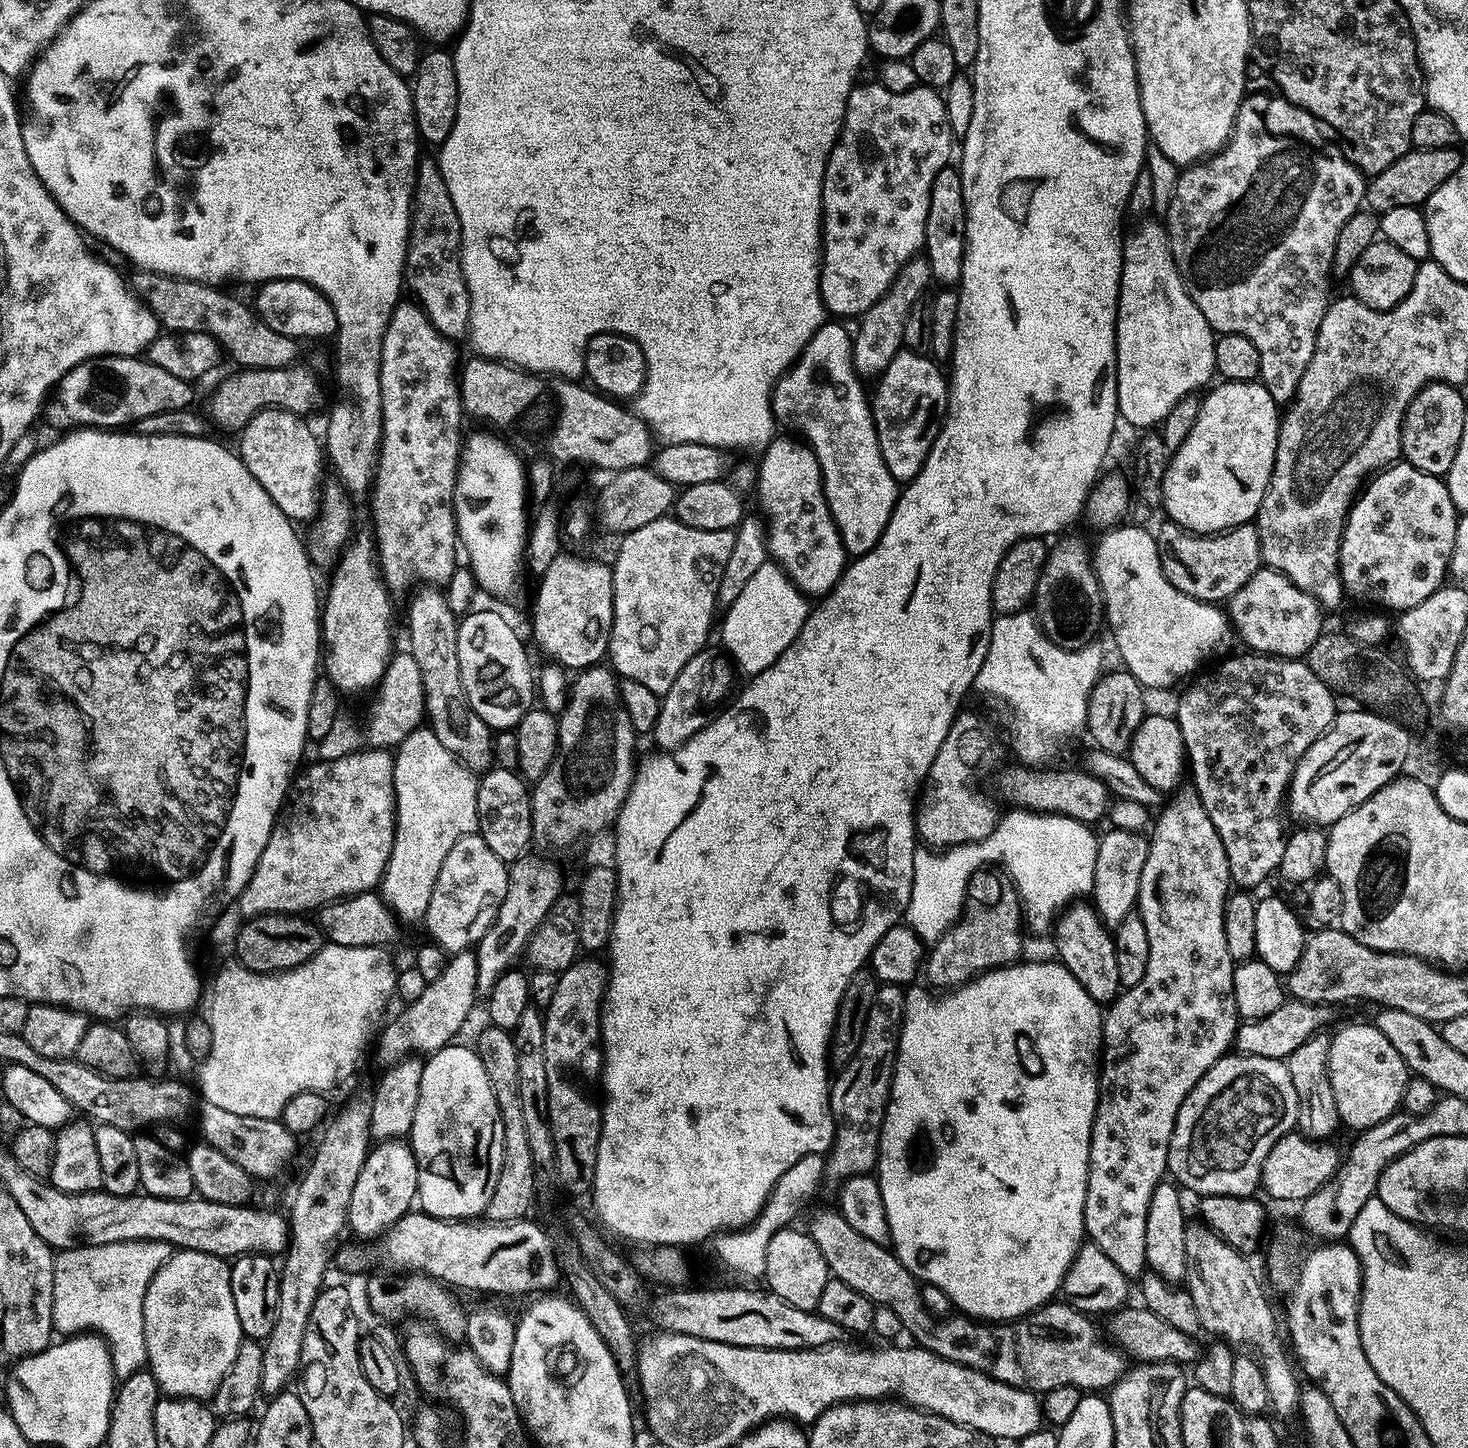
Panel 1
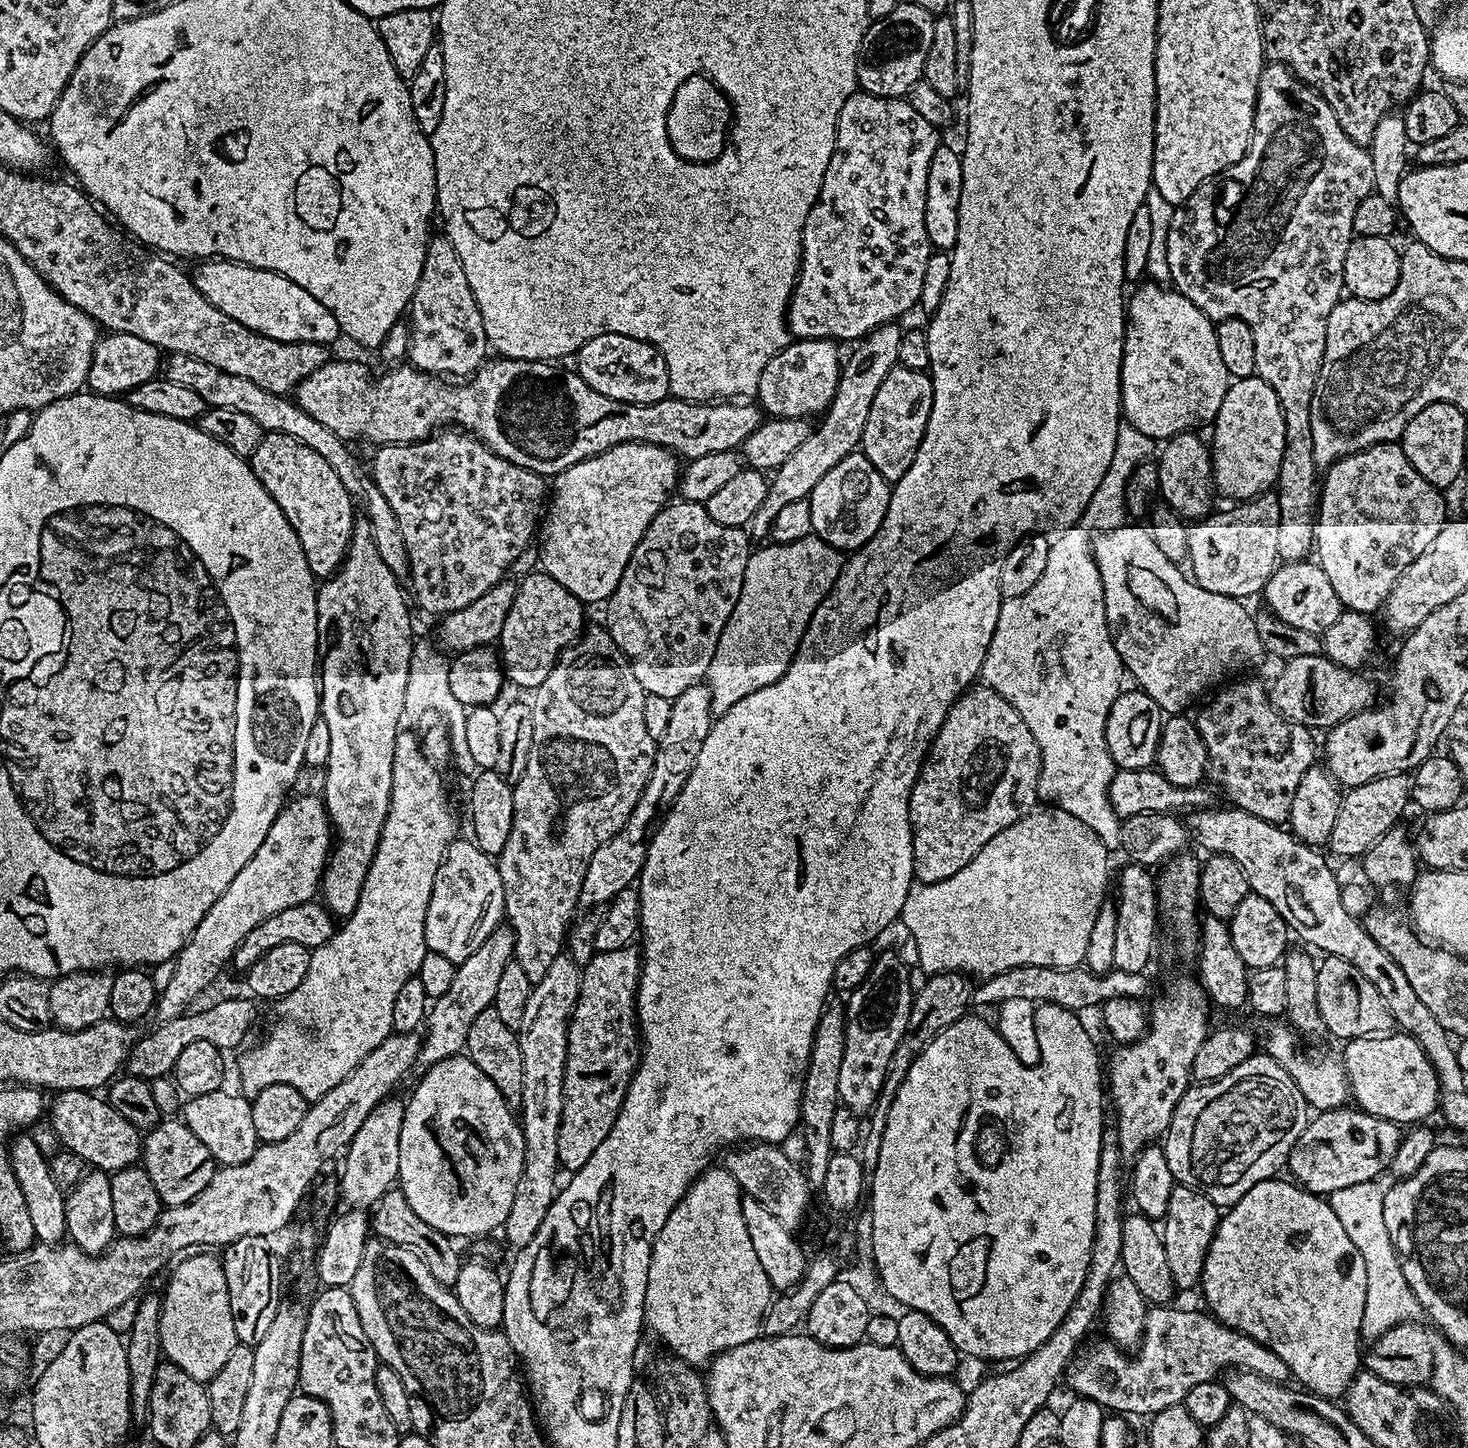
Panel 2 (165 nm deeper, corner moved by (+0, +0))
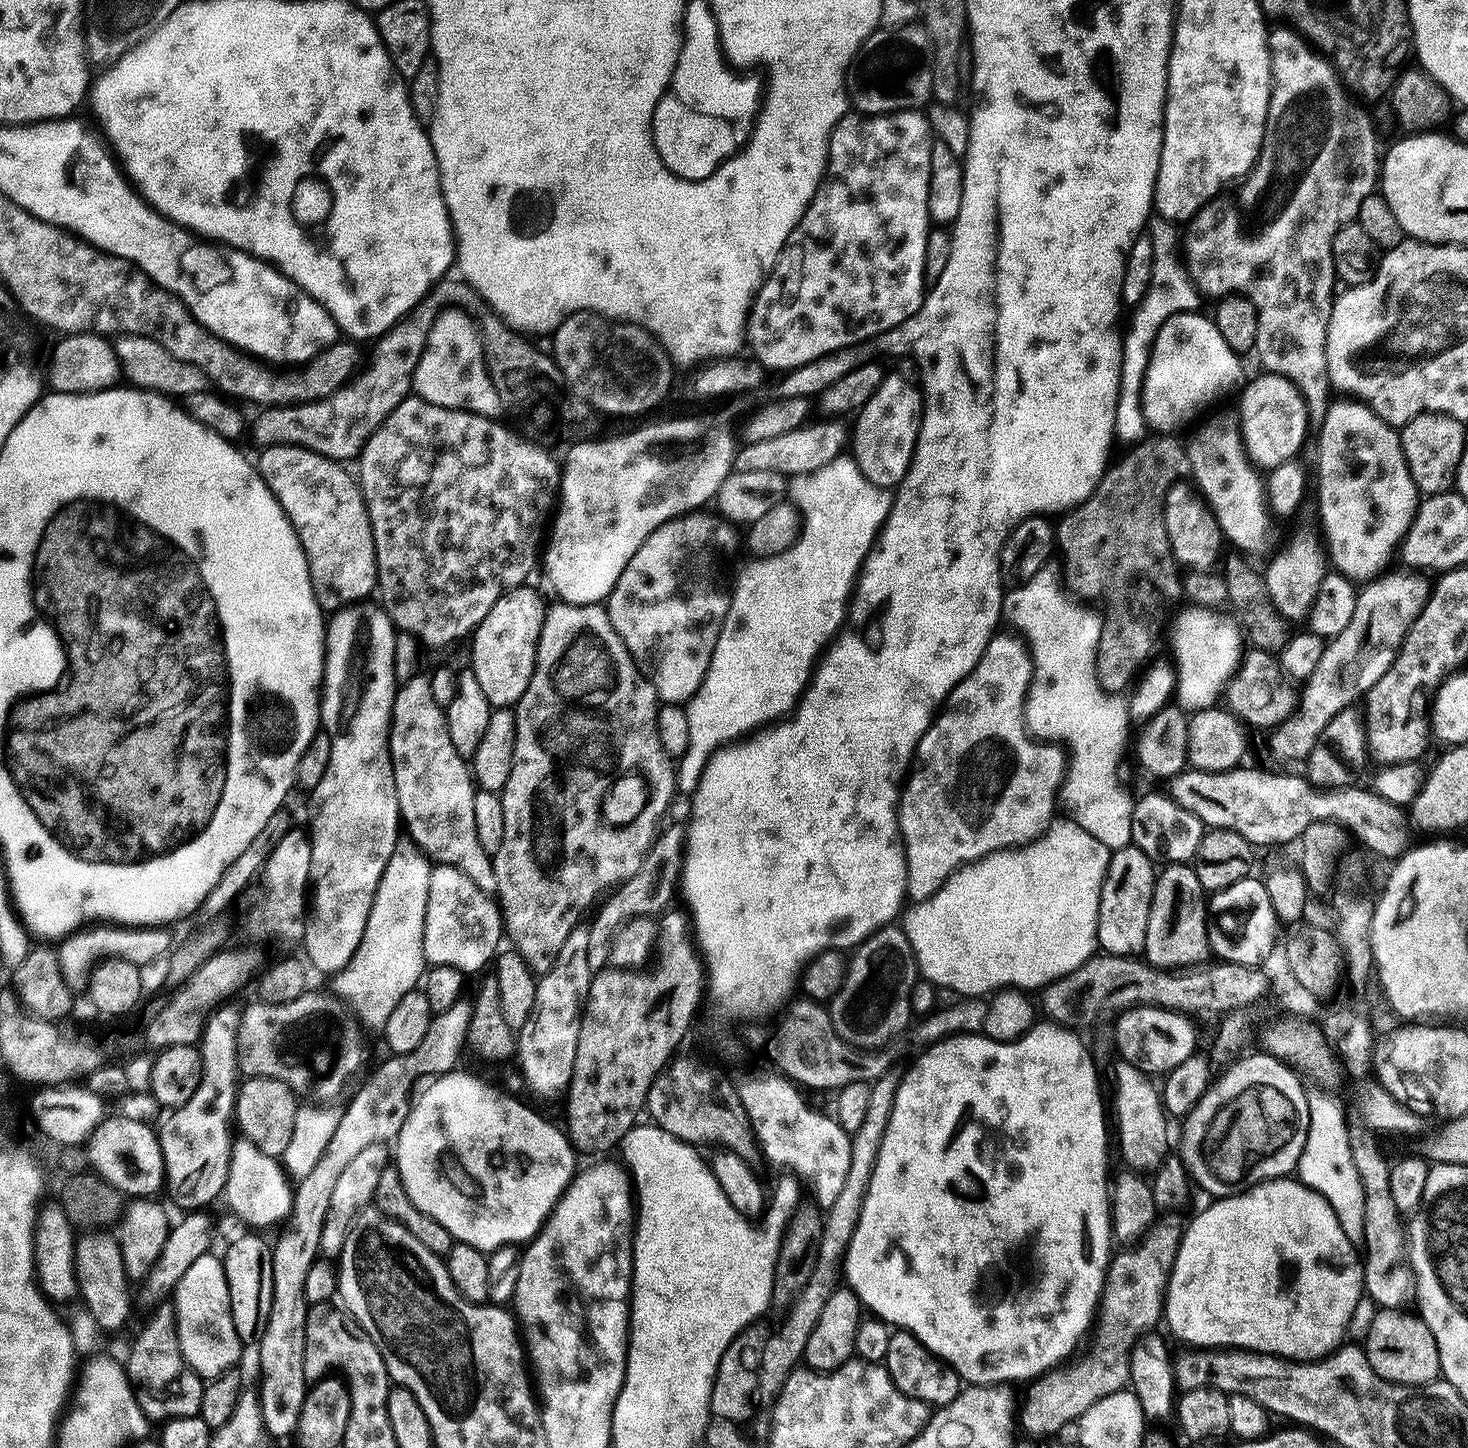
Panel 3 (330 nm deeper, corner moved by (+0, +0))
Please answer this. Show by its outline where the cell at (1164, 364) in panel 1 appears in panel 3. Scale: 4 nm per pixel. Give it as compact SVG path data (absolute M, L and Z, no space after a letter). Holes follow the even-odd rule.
M1195 311L1171 316L1162 326L1162 330L1158 330L1152 343L1152 352L1148 355L1148 369L1144 375L1142 420L1156 428L1152 430L1157 433L1172 434L1177 431L1175 428L1180 428L1183 424L1191 425L1197 419L1196 412L1202 411L1207 404L1214 403L1216 396L1226 395L1236 383L1239 385L1245 379L1244 368L1240 365L1241 357L1226 342L1226 338L1222 338L1215 319L1208 317L1207 320L1200 315L1199 311Z

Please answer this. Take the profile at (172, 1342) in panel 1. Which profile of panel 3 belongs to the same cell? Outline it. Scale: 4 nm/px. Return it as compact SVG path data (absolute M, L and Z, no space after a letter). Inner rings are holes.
M210 1255L198 1258L178 1282L174 1293L176 1336L187 1364L202 1378L215 1378L237 1367L242 1345L234 1330L224 1262Z

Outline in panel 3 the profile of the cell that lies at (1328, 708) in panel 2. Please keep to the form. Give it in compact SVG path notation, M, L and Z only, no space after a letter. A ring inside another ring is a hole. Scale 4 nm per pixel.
M1253 646L1249 647L1243 653L1240 667L1236 669L1236 675L1228 682L1226 689L1227 711L1245 725L1253 724L1256 728L1275 729L1277 724L1281 724L1285 718L1292 715L1292 709L1298 703L1297 689L1294 690L1291 687L1293 685L1281 672L1273 653L1264 652Z

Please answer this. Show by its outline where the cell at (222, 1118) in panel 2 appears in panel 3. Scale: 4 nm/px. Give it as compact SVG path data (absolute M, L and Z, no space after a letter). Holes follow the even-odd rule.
M238 1140L235 1141L232 1145L232 1152L231 1152L231 1160L230 1160L230 1170L227 1172L227 1184L224 1187L223 1190L223 1197L224 1202L227 1202L229 1208L234 1212L235 1216L242 1222L254 1227L251 1229L254 1230L260 1230L256 1228L266 1228L268 1226L272 1226L276 1223L278 1223L280 1220L285 1221L290 1215L292 1211L292 1200L293 1200L293 1187L291 1186L289 1177L287 1176L287 1173L285 1172L285 1169L281 1166L281 1163L273 1156L262 1154L260 1150L256 1146L254 1146L252 1143L245 1141L245 1140Z

